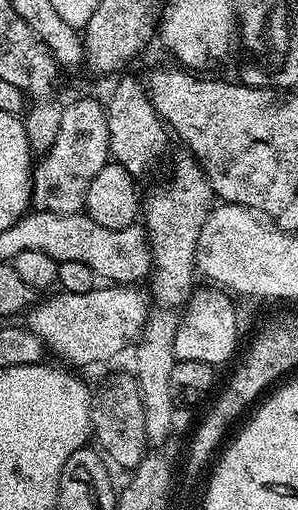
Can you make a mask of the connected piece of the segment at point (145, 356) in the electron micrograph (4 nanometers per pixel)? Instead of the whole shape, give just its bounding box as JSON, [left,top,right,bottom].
[134,311,178,445]

